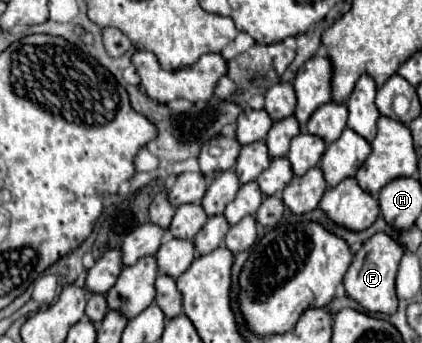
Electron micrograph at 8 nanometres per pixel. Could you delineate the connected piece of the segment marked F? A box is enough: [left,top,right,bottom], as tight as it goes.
[345,232,405,314]

